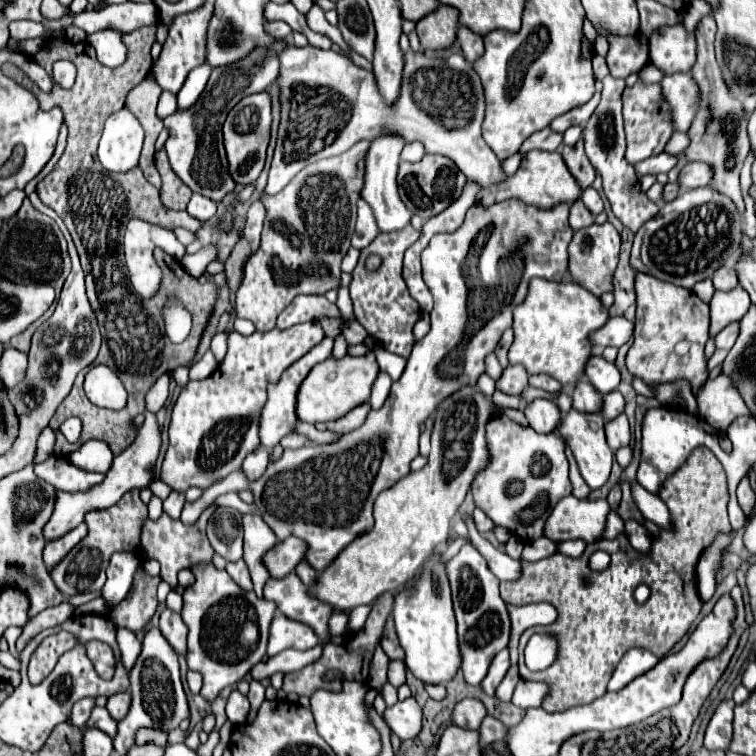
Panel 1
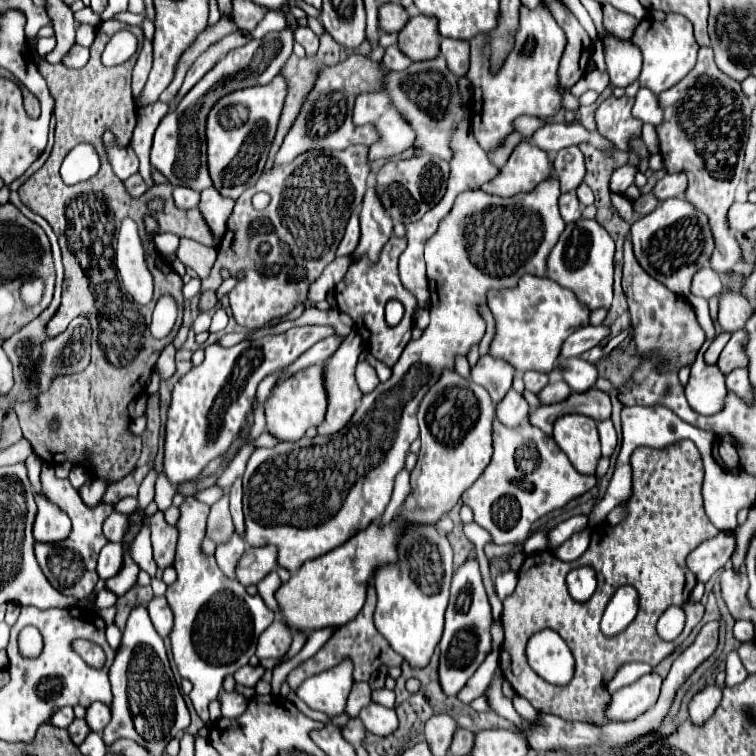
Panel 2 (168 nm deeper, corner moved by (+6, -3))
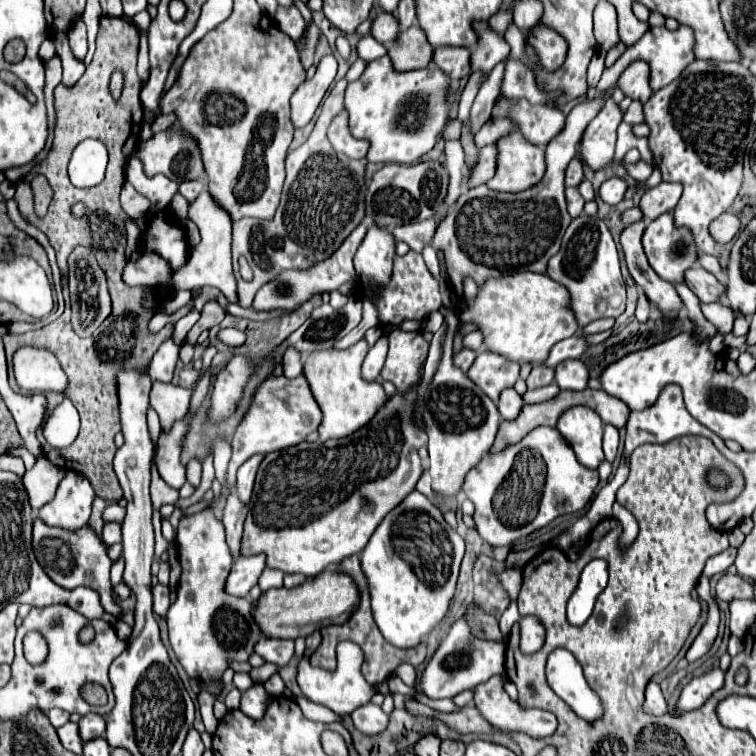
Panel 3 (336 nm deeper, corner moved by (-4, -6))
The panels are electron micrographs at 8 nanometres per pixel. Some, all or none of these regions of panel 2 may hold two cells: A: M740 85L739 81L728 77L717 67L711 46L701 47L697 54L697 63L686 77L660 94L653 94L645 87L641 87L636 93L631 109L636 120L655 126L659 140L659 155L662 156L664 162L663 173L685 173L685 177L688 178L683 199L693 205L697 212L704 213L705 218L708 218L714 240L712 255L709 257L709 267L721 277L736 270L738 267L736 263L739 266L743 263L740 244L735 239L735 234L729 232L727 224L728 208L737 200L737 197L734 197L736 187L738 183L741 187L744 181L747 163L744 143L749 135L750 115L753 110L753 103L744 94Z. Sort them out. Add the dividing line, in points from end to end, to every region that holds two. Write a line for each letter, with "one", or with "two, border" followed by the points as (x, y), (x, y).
A: two, border (657, 94), (656, 104), (660, 108), (661, 117), (656, 126)

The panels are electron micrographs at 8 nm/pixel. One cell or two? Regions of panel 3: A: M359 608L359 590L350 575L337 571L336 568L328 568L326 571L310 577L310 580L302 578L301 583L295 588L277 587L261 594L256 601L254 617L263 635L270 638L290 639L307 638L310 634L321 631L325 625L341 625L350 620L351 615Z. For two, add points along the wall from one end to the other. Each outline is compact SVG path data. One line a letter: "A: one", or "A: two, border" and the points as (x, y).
A: one

